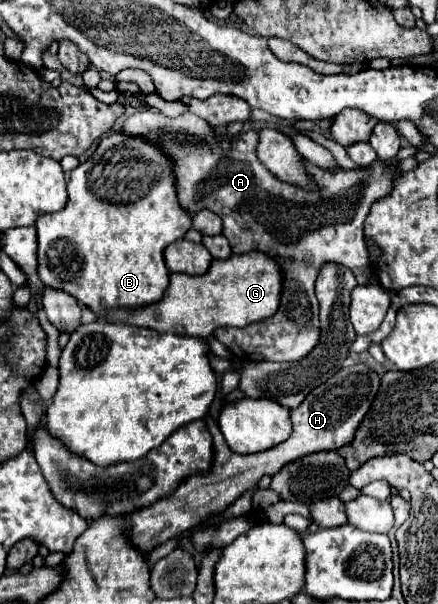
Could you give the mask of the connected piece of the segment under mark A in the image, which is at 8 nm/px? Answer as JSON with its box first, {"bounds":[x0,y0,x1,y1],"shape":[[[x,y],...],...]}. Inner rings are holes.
{"bounds":[123,109,401,361],"shape":[[[147,109],[147,111],[137,111],[137,113],[133,113],[133,115],[125,121],[123,131],[129,133],[129,135],[147,137],[147,139],[151,139],[153,143],[157,143],[165,153],[169,153],[169,157],[171,157],[173,163],[175,163],[177,195],[179,195],[181,207],[185,207],[185,211],[189,211],[189,215],[195,215],[199,209],[205,209],[205,207],[211,209],[211,211],[215,211],[215,213],[223,219],[223,235],[229,239],[233,253],[261,251],[261,253],[271,255],[271,257],[279,263],[279,269],[281,269],[281,273],[283,273],[283,291],[281,291],[281,305],[279,305],[277,313],[271,315],[271,317],[267,317],[267,319],[263,319],[263,321],[251,323],[251,325],[247,325],[247,327],[243,327],[243,329],[235,329],[235,327],[219,327],[219,329],[213,333],[213,335],[217,337],[217,341],[221,341],[221,343],[223,343],[237,359],[241,359],[241,361],[297,361],[297,359],[305,357],[307,353],[311,353],[311,349],[313,349],[313,347],[317,345],[317,341],[319,341],[319,303],[317,303],[317,297],[315,297],[315,279],[317,279],[317,275],[319,275],[319,271],[325,262],[335,261],[349,267],[353,271],[355,277],[357,277],[357,283],[359,283],[359,285],[369,285],[369,281],[371,281],[371,277],[373,277],[373,271],[371,271],[369,251],[367,251],[365,239],[363,239],[363,221],[365,221],[365,217],[369,215],[371,205],[373,205],[377,199],[383,199],[385,195],[389,195],[389,191],[393,189],[393,183],[401,177],[401,173],[399,173],[399,159],[393,159],[393,161],[389,161],[389,163],[377,159],[377,161],[373,161],[369,167],[363,167],[363,169],[343,169],[343,167],[339,167],[339,165],[333,167],[333,169],[323,169],[323,167],[319,167],[319,165],[315,165],[315,163],[303,159],[305,171],[309,171],[309,177],[311,177],[311,179],[315,181],[315,185],[317,185],[317,189],[305,191],[305,189],[301,189],[301,187],[297,187],[297,185],[281,183],[269,169],[263,167],[263,163],[257,159],[257,143],[259,143],[259,133],[257,133],[257,131],[247,131],[247,133],[241,133],[241,135],[233,137],[233,139],[231,139],[231,141],[233,141],[233,149],[231,149],[229,153],[225,153],[225,151],[221,151],[221,149],[217,147],[217,141],[215,141],[215,135],[213,135],[213,129],[209,127],[209,123],[203,121],[201,117],[193,115],[193,113],[185,113],[185,115],[181,115],[181,117],[171,119],[171,117],[163,117],[159,111],[149,111],[149,109]]]}

